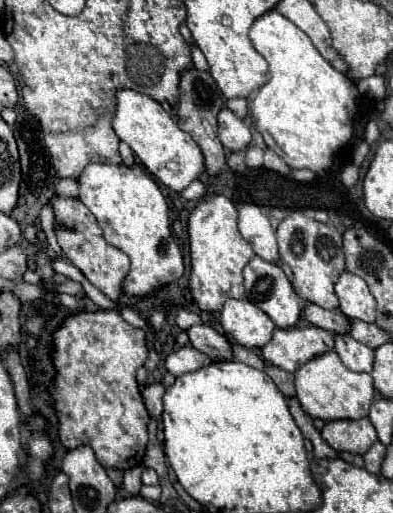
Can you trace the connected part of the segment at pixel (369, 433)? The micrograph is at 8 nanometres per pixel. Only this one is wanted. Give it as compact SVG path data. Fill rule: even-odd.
M369 418L327 422L321 430L321 436L337 452L345 450L353 454L365 454L377 440L377 432Z

